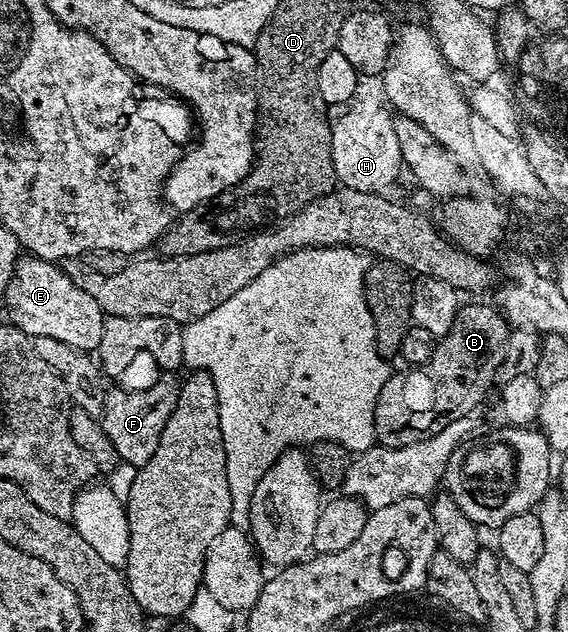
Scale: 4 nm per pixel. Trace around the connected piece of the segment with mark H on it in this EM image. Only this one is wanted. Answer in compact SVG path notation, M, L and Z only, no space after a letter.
M352 103L339 120L332 123L330 157L336 181L344 188L362 192L386 191L404 169L400 142L397 139L395 120L390 111L369 104Z

